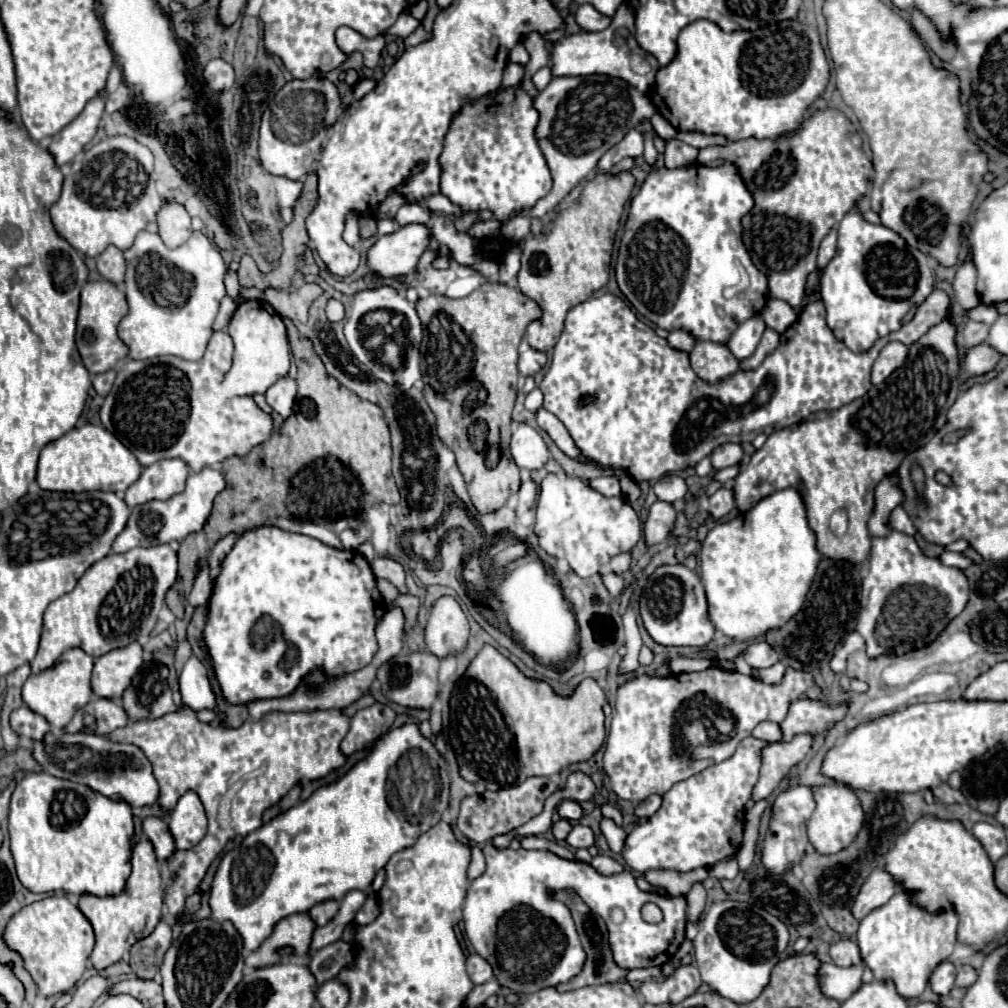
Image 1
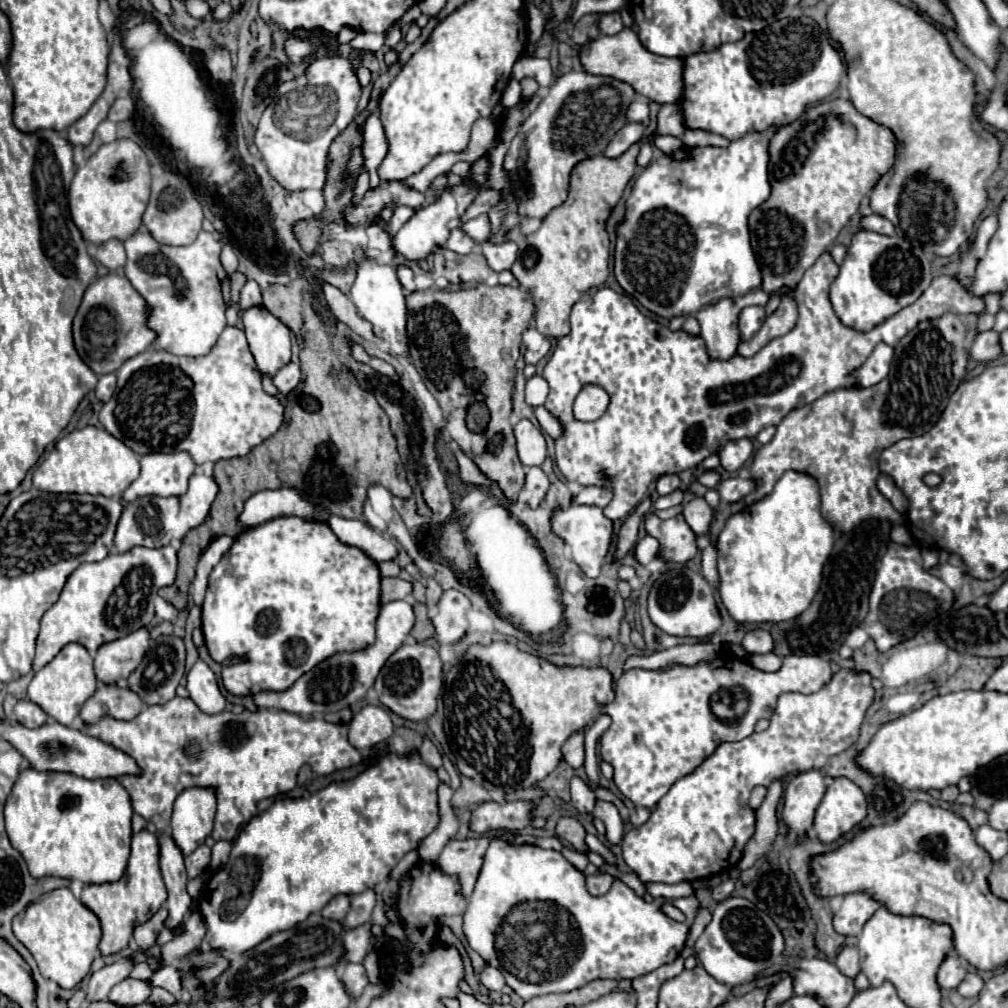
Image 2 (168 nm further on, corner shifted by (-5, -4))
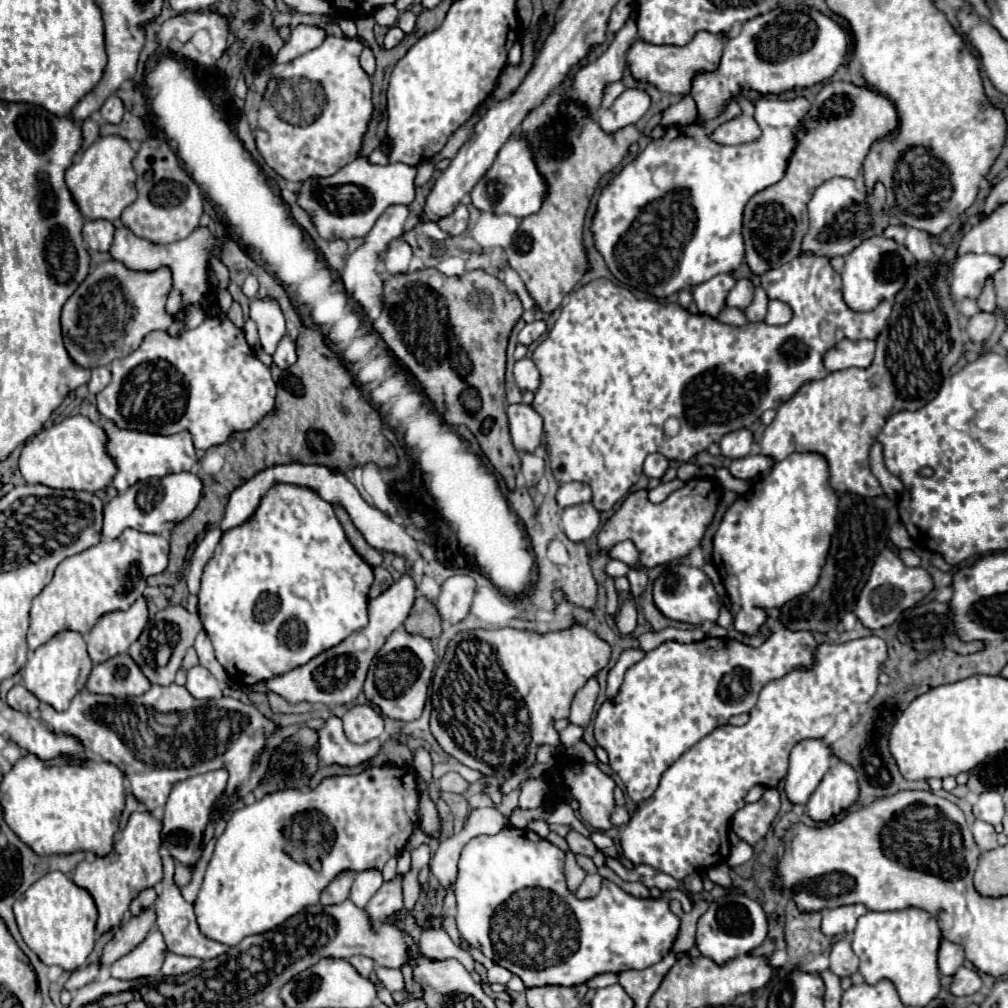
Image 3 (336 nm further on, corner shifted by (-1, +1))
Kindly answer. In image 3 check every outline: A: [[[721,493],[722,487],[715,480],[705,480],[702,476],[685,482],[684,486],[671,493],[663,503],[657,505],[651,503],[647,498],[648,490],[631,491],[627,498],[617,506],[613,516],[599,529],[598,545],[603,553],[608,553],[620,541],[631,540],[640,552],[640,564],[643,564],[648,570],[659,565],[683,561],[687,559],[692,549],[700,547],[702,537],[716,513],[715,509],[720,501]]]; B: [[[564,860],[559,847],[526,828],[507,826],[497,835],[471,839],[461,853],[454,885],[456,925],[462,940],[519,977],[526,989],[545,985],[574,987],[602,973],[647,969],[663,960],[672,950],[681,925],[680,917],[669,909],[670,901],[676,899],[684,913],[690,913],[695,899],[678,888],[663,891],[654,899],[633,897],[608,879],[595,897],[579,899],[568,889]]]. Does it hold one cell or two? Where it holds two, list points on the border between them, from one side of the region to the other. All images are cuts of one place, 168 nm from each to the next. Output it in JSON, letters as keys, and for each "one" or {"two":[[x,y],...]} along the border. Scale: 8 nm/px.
{"A":"one","B":"one"}

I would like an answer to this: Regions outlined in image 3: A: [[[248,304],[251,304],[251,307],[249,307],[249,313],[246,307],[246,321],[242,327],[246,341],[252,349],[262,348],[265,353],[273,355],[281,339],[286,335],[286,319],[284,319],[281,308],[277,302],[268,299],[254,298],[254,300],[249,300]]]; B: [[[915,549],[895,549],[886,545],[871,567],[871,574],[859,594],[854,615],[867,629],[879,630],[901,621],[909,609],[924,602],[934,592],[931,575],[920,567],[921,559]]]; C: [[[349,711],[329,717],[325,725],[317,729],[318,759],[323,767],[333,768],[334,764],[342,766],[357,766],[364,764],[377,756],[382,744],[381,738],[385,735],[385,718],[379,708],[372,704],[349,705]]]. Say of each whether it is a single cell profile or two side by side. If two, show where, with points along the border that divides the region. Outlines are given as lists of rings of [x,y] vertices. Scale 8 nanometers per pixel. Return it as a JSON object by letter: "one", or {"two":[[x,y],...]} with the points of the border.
{"A":{"two":[[246,317],[249,317],[256,326],[260,347]]},"B":{"two":[[897,549],[898,556],[908,566],[919,566]]},"C":{"two":[[341,715],[341,726],[344,734],[353,742],[361,743],[367,740],[380,739]]}}

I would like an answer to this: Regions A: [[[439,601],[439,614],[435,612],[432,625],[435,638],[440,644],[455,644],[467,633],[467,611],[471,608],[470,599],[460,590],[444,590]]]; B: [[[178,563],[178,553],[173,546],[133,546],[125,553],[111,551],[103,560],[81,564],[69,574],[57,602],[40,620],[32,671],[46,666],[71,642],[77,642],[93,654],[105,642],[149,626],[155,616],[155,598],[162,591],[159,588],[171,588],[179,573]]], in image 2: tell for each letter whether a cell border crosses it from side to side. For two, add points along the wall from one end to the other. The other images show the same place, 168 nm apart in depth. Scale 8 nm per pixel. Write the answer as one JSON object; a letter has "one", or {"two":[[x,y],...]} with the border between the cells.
{"A":"one","B":"one"}

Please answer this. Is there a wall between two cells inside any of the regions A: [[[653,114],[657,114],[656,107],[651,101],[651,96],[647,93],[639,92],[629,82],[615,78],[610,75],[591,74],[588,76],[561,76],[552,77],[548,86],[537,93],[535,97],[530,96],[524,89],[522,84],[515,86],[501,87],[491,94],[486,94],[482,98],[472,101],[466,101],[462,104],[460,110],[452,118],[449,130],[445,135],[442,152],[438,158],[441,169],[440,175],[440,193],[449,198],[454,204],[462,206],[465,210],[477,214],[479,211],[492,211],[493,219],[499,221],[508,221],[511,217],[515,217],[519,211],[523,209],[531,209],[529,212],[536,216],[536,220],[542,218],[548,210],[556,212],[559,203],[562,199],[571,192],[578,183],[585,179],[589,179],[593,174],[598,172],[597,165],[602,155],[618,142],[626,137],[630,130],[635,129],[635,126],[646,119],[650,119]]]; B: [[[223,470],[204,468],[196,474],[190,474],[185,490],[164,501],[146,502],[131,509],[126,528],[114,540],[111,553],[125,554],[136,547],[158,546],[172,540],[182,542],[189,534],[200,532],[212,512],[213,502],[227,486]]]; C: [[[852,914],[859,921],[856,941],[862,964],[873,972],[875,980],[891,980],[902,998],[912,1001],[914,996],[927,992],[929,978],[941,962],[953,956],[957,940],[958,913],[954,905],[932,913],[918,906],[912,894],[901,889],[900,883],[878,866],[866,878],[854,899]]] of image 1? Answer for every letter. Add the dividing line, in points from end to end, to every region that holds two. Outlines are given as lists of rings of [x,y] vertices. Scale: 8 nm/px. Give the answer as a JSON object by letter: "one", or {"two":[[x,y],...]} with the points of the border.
{"A":{"two":[[534,97],[533,107],[538,113],[535,138],[549,168],[552,185],[530,208]]},"B":"one","C":{"two":[[901,889],[885,903],[872,909],[859,921]]}}

